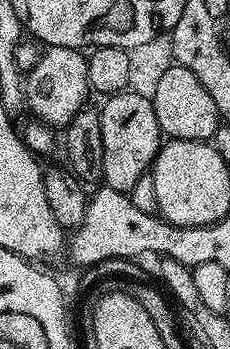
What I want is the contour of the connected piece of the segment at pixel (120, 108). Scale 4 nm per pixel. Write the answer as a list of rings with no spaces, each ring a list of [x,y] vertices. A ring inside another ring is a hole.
[[[127,89],[121,91],[119,95],[111,95],[103,102],[106,104],[100,107],[102,117],[100,133],[104,133],[104,165],[102,166],[101,182],[107,187],[127,193],[132,189],[132,185],[136,185],[136,181],[140,181],[142,175],[151,170],[154,158],[158,155],[158,148],[164,142],[162,130],[156,121],[153,98],[149,94],[141,95],[140,92],[134,90]]]

